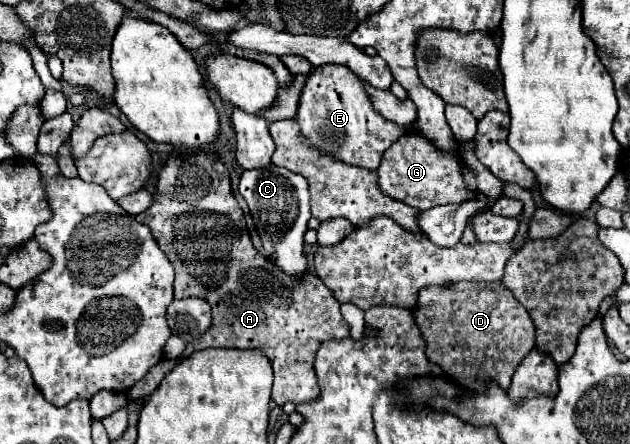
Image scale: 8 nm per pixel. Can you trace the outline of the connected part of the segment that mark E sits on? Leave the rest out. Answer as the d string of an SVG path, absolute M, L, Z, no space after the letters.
M319 66L311 70L299 100L297 122L303 136L321 154L367 170L377 170L383 152L407 132L405 126L393 124L379 116L379 112L373 112L361 80L345 66Z

